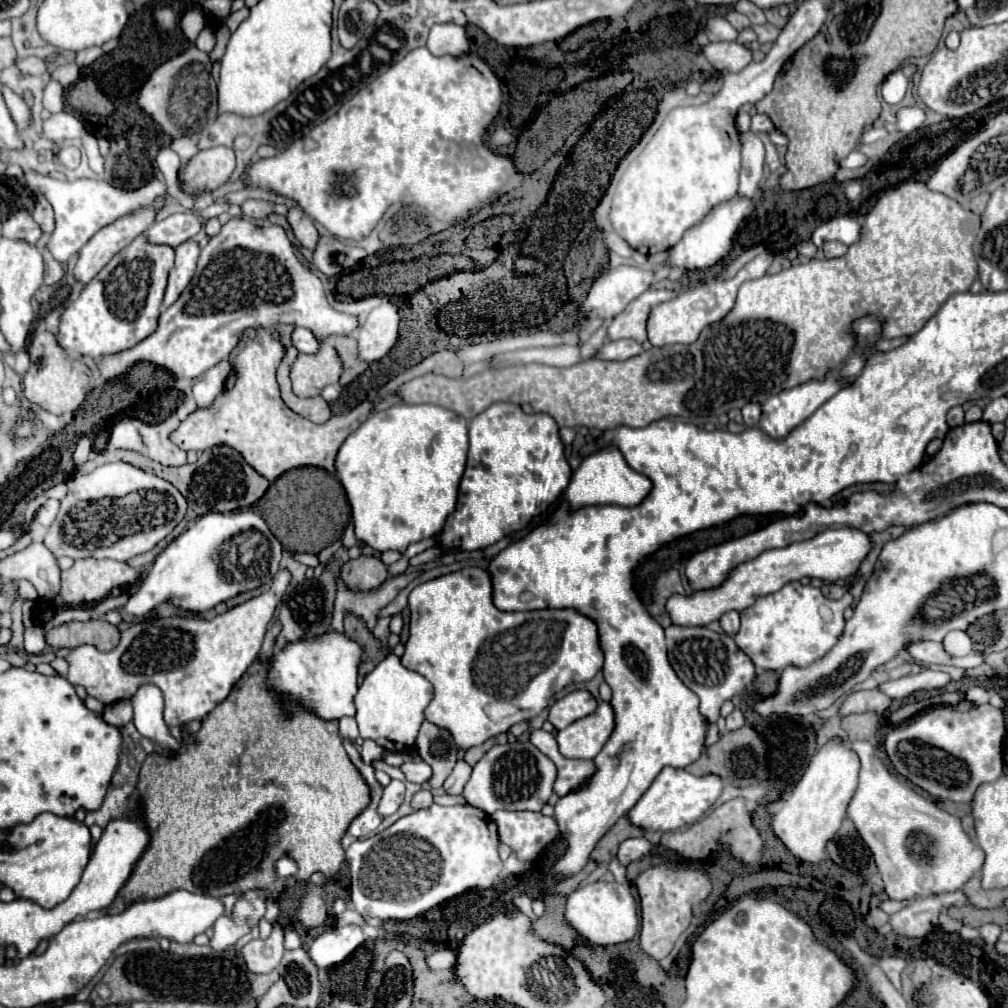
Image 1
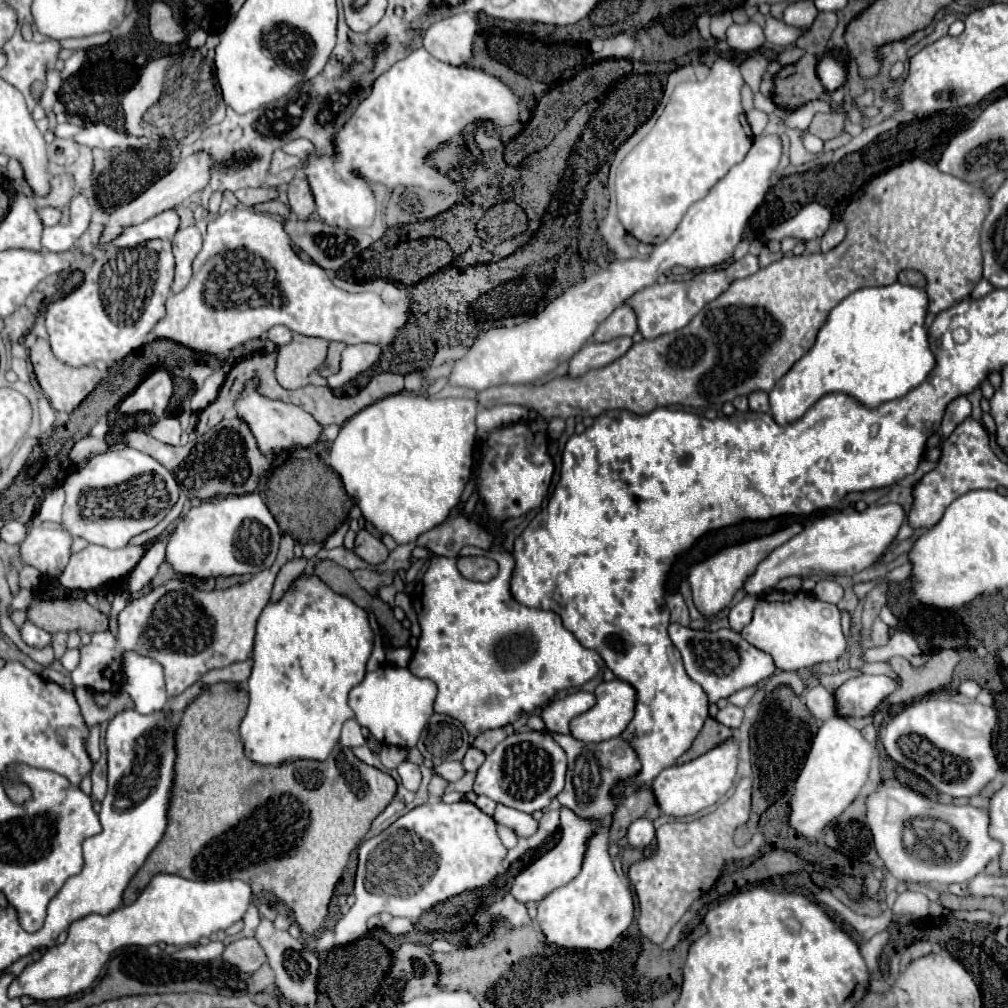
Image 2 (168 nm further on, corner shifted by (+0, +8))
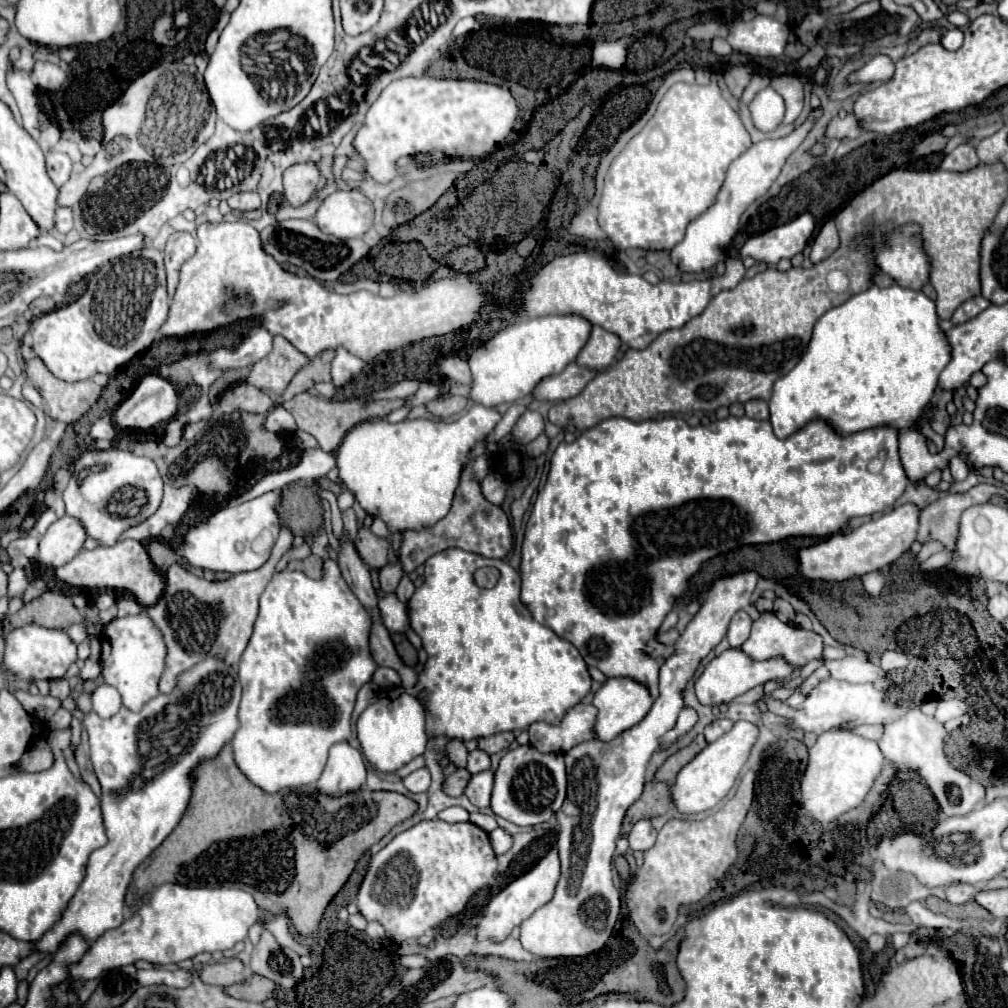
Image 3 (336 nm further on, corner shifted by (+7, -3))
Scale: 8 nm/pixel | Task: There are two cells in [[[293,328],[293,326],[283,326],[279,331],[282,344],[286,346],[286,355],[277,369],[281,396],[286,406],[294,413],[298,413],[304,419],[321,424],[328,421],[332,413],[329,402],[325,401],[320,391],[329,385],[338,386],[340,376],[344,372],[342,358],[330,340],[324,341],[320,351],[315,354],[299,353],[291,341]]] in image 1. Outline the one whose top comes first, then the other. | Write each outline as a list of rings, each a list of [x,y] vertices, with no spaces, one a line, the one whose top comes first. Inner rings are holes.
[[[283,326],[280,327],[279,331],[282,344],[286,346],[286,355],[277,369],[281,396],[286,406],[292,409],[294,413],[298,413],[304,419],[321,424],[328,421],[332,414],[329,402],[325,401],[322,396],[300,398],[292,390],[290,373],[292,364],[295,363],[299,354],[298,349],[294,347],[291,341],[293,328],[293,326]]]
[[[326,340],[315,354],[298,354],[290,373],[292,390],[300,398],[321,396],[325,387],[338,386],[342,372],[342,358],[332,341]]]

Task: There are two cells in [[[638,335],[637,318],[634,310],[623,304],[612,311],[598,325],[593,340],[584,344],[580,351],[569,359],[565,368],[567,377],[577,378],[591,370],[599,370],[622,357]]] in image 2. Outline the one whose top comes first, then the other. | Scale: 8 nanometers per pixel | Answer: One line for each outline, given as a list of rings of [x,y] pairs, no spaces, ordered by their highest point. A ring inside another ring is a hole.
[[[623,304],[612,311],[604,322],[598,325],[594,333],[595,343],[604,343],[627,336],[634,338],[638,335],[637,318],[634,310]]]
[[[627,336],[617,337],[617,339],[604,343],[595,343],[594,340],[591,340],[584,344],[572,359],[569,359],[565,365],[565,368],[568,367],[565,374],[567,377],[577,378],[588,371],[607,367],[614,360],[622,357],[633,345],[634,340]]]

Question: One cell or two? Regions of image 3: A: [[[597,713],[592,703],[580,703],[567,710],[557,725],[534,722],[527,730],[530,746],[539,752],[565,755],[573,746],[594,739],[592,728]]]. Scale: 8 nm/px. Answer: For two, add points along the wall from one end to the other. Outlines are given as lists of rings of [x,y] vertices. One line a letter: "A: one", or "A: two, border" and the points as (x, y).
A: one

